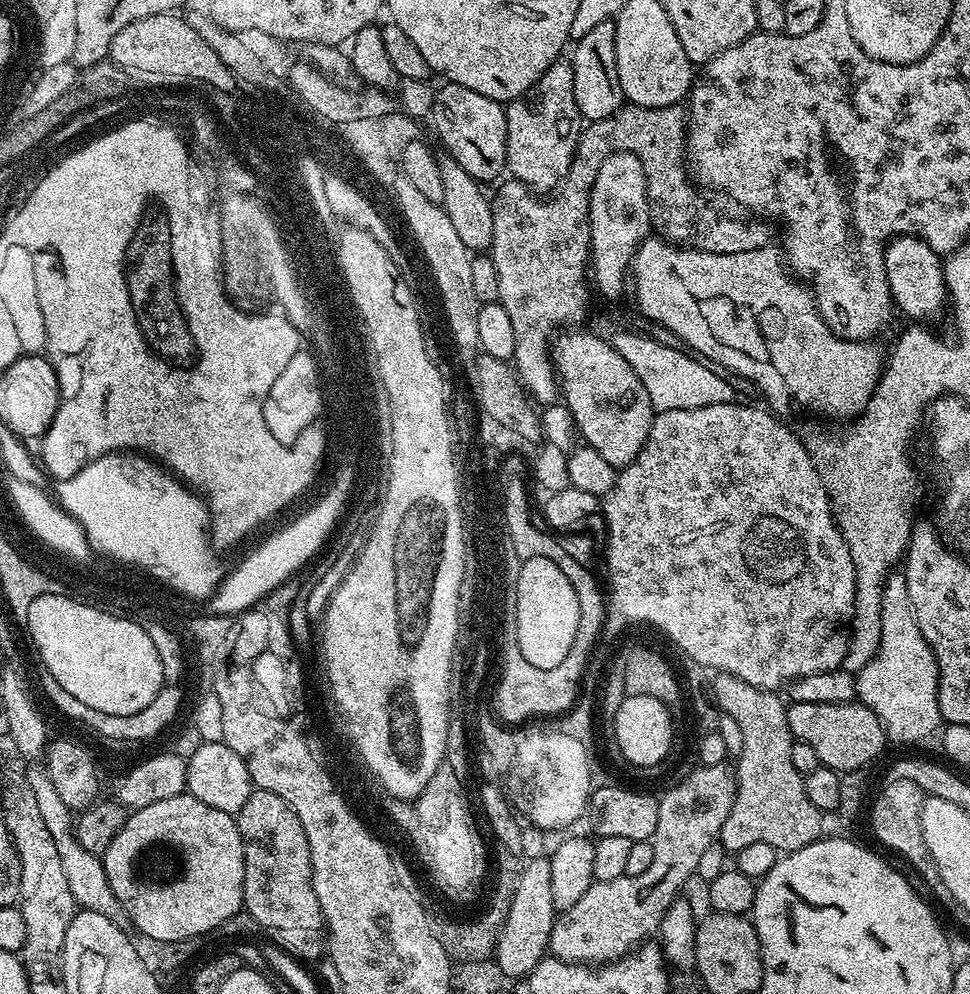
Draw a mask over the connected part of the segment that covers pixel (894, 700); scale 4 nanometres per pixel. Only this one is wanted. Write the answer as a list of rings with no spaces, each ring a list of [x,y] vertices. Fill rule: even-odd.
[[[893,571],[886,578],[882,590],[882,638],[874,658],[866,662],[861,672],[855,673],[856,697],[880,719],[885,737],[896,744],[916,744],[924,740],[932,731],[941,727],[942,721],[938,710],[938,666],[918,622],[914,622],[914,610],[910,606],[910,590],[906,590],[906,578],[903,571]]]

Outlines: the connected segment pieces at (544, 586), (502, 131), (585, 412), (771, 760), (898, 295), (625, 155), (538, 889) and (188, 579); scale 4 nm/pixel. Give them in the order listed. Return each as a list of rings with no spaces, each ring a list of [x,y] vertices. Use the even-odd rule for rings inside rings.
[[[530,558],[521,566],[517,580],[517,642],[531,666],[553,669],[566,658],[578,631],[577,595],[562,570],[549,558]]]
[[[445,83],[444,88],[435,89],[430,123],[436,127],[436,136],[444,143],[443,151],[466,170],[474,179],[495,181],[499,172],[506,168],[506,114],[505,105],[499,100],[486,98],[466,90],[466,86]]]
[[[590,330],[561,331],[551,341],[550,351],[562,385],[562,403],[573,416],[579,439],[617,470],[634,462],[650,434],[654,411],[630,363],[618,354],[612,342],[603,341]]]
[[[721,675],[713,679],[710,684],[711,691],[717,692],[718,707],[723,715],[734,718],[741,730],[742,750],[737,757],[734,771],[736,773],[736,794],[734,806],[723,823],[718,840],[725,851],[738,853],[753,843],[769,843],[777,852],[787,854],[804,849],[821,837],[823,813],[808,800],[805,782],[801,773],[795,769],[791,761],[791,751],[795,744],[792,731],[789,728],[788,713],[785,701],[779,700],[777,693],[772,690],[755,688],[733,676]]]
[[[893,236],[884,250],[884,265],[886,278],[892,291],[892,302],[897,309],[900,308],[906,315],[912,316],[913,321],[928,322],[931,316],[945,311],[949,303],[948,288],[944,284],[944,266],[942,257],[922,238],[917,236]]]
[[[615,152],[608,158],[604,159],[601,166],[599,166],[598,175],[594,180],[594,186],[591,187],[590,193],[590,206],[588,207],[588,225],[589,225],[589,261],[590,261],[590,274],[592,277],[593,285],[596,286],[599,292],[604,296],[603,299],[614,302],[621,299],[625,288],[628,288],[628,281],[631,273],[632,260],[636,256],[636,252],[640,247],[640,242],[647,239],[651,231],[650,212],[647,202],[647,191],[645,190],[645,176],[642,168],[641,160],[634,154],[629,152]]]
[[[541,858],[525,863],[514,886],[514,898],[506,914],[506,922],[496,943],[494,964],[504,976],[528,976],[548,952],[548,940],[557,918],[554,897],[550,895],[550,859]]]
[[[118,448],[116,450],[108,450],[108,452],[99,452],[92,461],[86,462],[76,468],[75,473],[68,476],[51,476],[50,486],[54,493],[55,499],[65,512],[69,512],[72,517],[84,527],[84,535],[97,553],[104,556],[115,552],[116,556],[122,558],[122,562],[134,562],[138,567],[144,569],[148,564],[156,564],[156,568],[168,568],[168,585],[172,592],[179,594],[181,597],[187,598],[191,592],[204,592],[208,596],[208,588],[204,588],[204,584],[212,584],[217,589],[222,581],[228,576],[230,569],[233,567],[234,561],[237,559],[236,552],[224,552],[224,548],[218,548],[216,542],[212,540],[212,522],[204,522],[204,512],[202,508],[196,504],[196,494],[200,490],[192,488],[184,476],[174,468],[174,466],[166,466],[164,457],[156,456],[156,454],[122,454]]]

